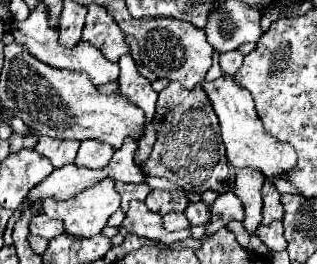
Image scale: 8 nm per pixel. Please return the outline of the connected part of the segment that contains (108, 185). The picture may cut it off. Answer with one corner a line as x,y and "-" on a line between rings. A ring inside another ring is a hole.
105,178
65,202
43,202
43,212
49,218
61,218
67,234
91,238
105,228
107,218
119,208
119,202
121,198
113,188
113,180

